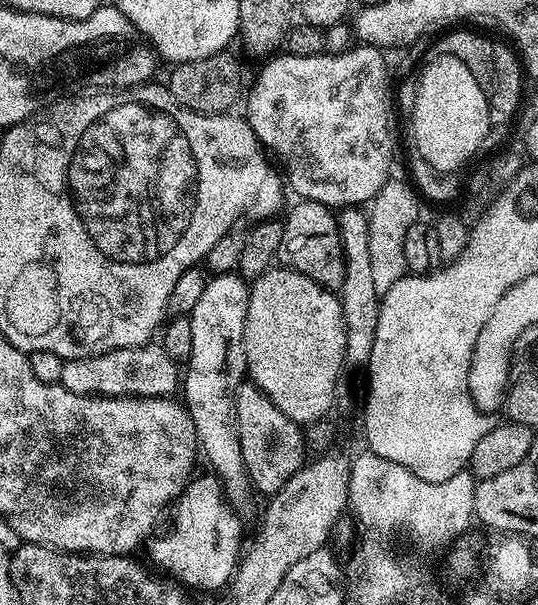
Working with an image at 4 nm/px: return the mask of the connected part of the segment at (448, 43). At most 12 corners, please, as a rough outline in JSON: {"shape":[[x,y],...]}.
{"shape":[[473,28],[440,35],[436,53],[463,60],[489,105],[507,125],[521,106],[514,51]]}

